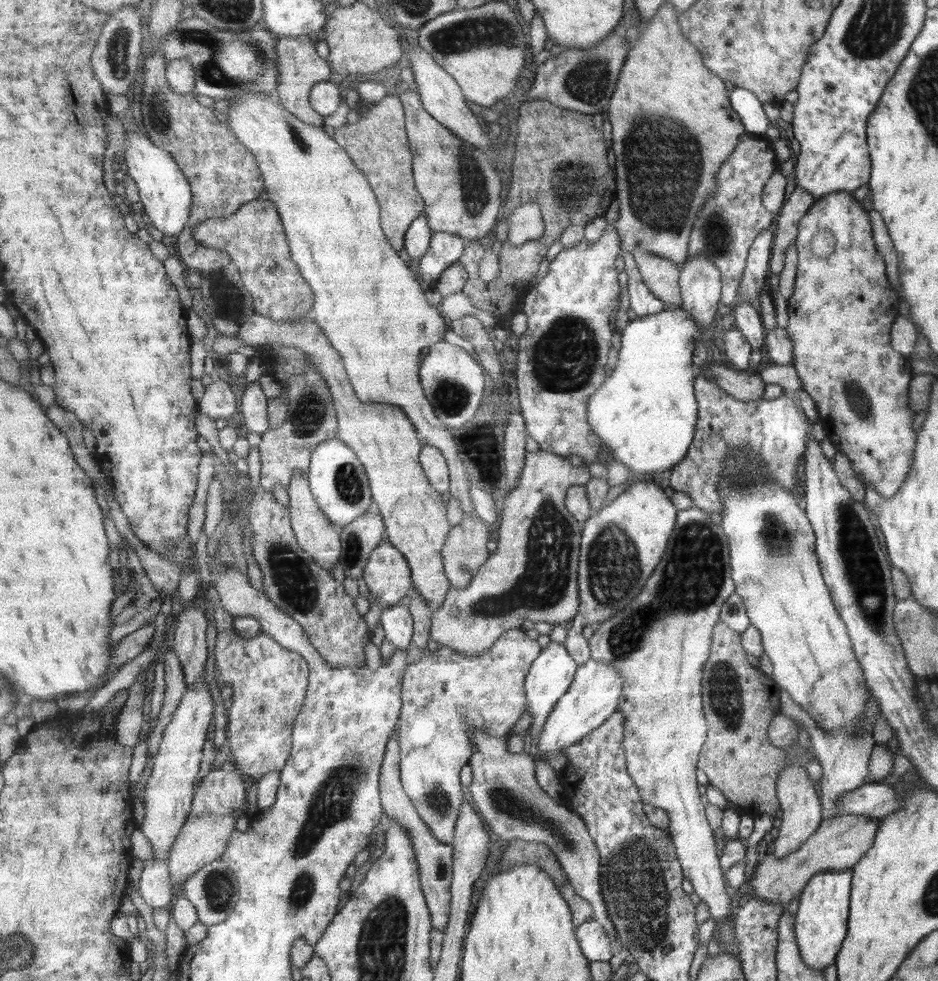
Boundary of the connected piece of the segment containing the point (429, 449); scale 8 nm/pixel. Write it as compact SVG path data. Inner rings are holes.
M423 442L420 461L437 492L445 497L450 496L450 468L442 450Z

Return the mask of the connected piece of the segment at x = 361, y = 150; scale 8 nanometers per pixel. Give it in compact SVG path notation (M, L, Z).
M387 95L379 104L359 99L361 118L355 124L335 129L335 140L367 176L380 202L382 226L397 252L405 248L405 235L417 217L425 214L426 202L417 190L412 146L406 126L406 112L400 95Z

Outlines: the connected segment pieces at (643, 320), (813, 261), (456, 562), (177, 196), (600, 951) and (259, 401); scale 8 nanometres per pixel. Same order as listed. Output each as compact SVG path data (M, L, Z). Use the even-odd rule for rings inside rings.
M679 307L637 316L622 331L622 349L609 382L589 399L593 432L631 474L665 472L679 465L695 437L698 404L693 386L693 348L699 338L693 315Z
M845 191L832 192L814 201L806 210L806 213L799 219L796 228L794 240L797 253L796 275L792 295L786 300L788 306L786 333L788 334L788 339L792 342L790 368L793 368L797 377L799 377L801 390L806 392L813 403L815 403L819 422L822 424L823 430L825 430L825 436L839 452L847 456L847 460L851 463L855 474L861 477L865 490L867 490L867 488L873 488L881 498L887 500L887 498L891 498L893 494L897 494L897 490L899 490L899 486L901 486L902 480L905 478L905 473L911 466L913 447L915 437L917 436L917 432L914 432L912 429L912 422L916 413L912 412L908 407L908 384L913 376L909 359L901 357L897 351L893 350L890 346L890 326L892 325L893 318L898 315L897 306L899 306L899 302L897 302L897 294L893 292L893 288L887 282L885 276L883 276L883 260L881 260L881 254L877 254L877 250L873 248L873 244L869 217L867 217L867 213L863 210L860 203L853 199L850 193ZM820 230L826 230L829 234L833 235L833 252L831 252L829 256L816 257L811 252L811 239Z
M465 512L462 523L452 526L442 552L451 586L462 589L471 584L490 555L487 544L491 534L495 531L476 512Z
M125 131L125 138L125 164L128 168L126 174L131 175L132 179L138 184L141 195L139 200L143 204L151 224L161 231L162 234L168 236L181 234L183 229L188 225L193 206L193 191L187 175L180 169L171 153L157 146L148 135L145 136L145 134L140 132Z
M591 919L584 925L576 927L576 935L585 956L590 961L607 962L613 958L615 950L613 938L599 921Z
M258 383L248 384L240 393L245 428L263 435L270 430L268 398Z

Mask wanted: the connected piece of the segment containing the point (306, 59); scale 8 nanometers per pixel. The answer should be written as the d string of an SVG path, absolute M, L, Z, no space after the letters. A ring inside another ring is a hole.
M308 35L300 37L280 37L276 41L278 52L278 70L280 70L279 87L277 90L278 100L287 110L304 120L306 123L315 126L323 126L323 116L316 111L310 103L313 87L321 81L328 81L333 74L328 58L321 58L317 54L317 48Z

